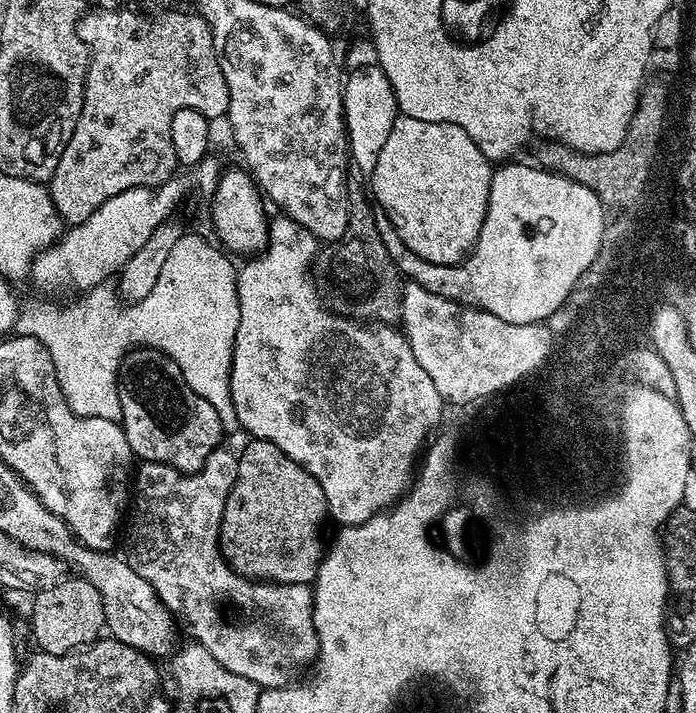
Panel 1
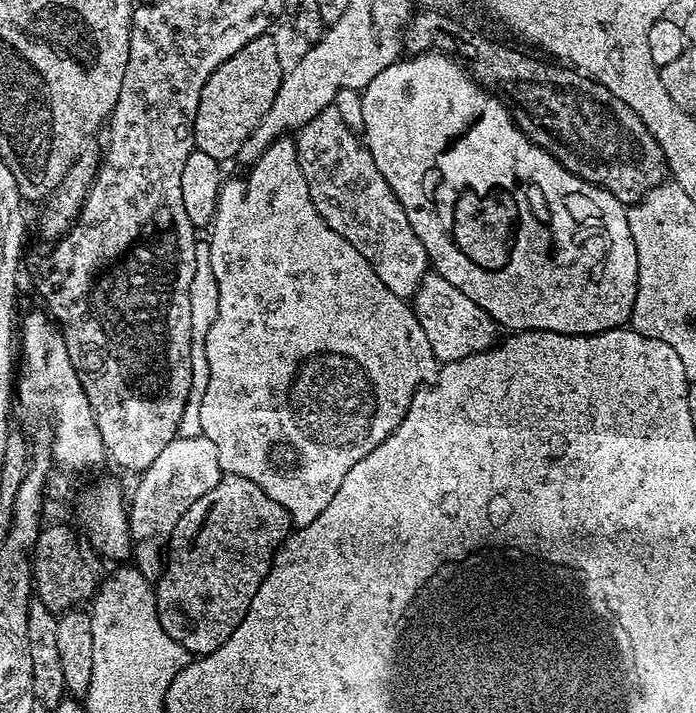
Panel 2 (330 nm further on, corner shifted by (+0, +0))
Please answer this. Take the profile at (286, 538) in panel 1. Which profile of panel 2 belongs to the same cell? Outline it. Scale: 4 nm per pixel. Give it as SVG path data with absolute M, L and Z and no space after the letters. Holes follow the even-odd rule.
M221 475L218 486L214 486L206 494L202 494L178 518L168 540L166 559L162 564L160 579L155 581L156 609L158 622L162 622L162 630L178 642L190 654L207 654L218 650L226 638L240 625L258 586L266 578L272 567L272 558L284 539L293 531L294 525L290 514L262 490L250 478Z

